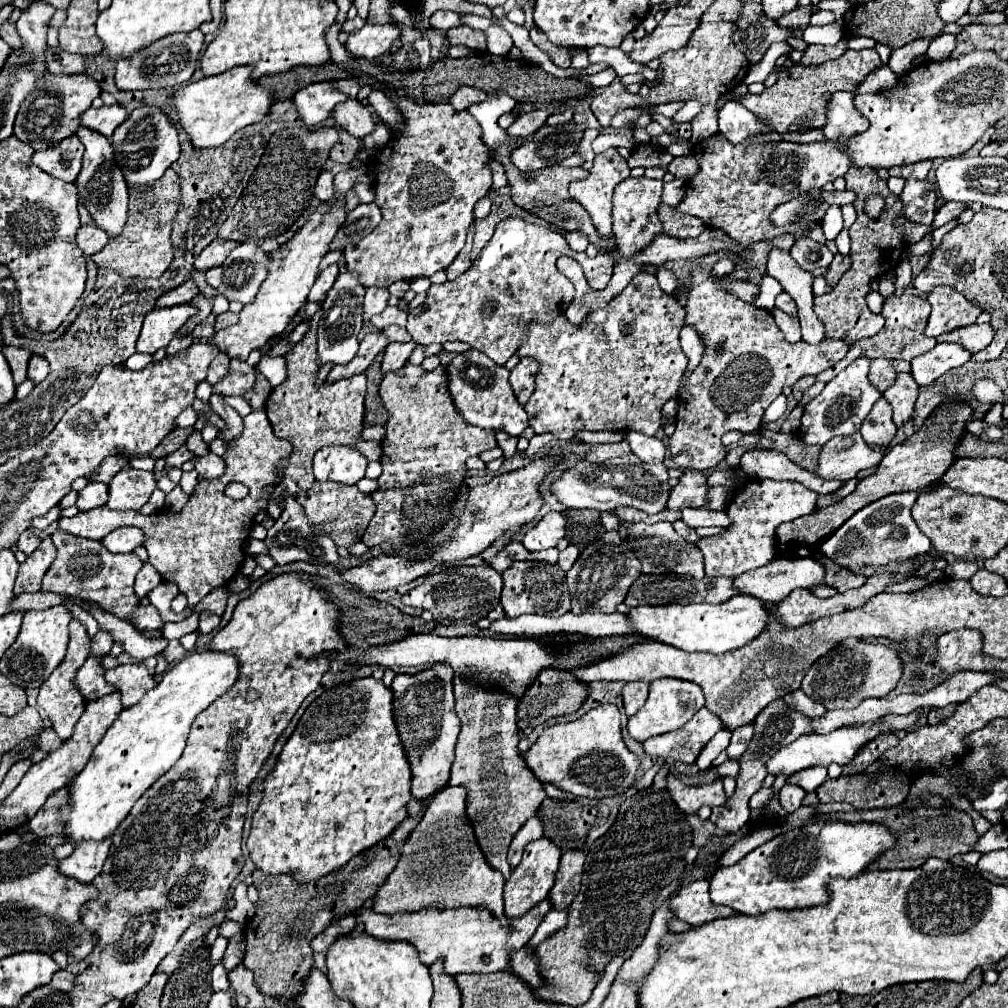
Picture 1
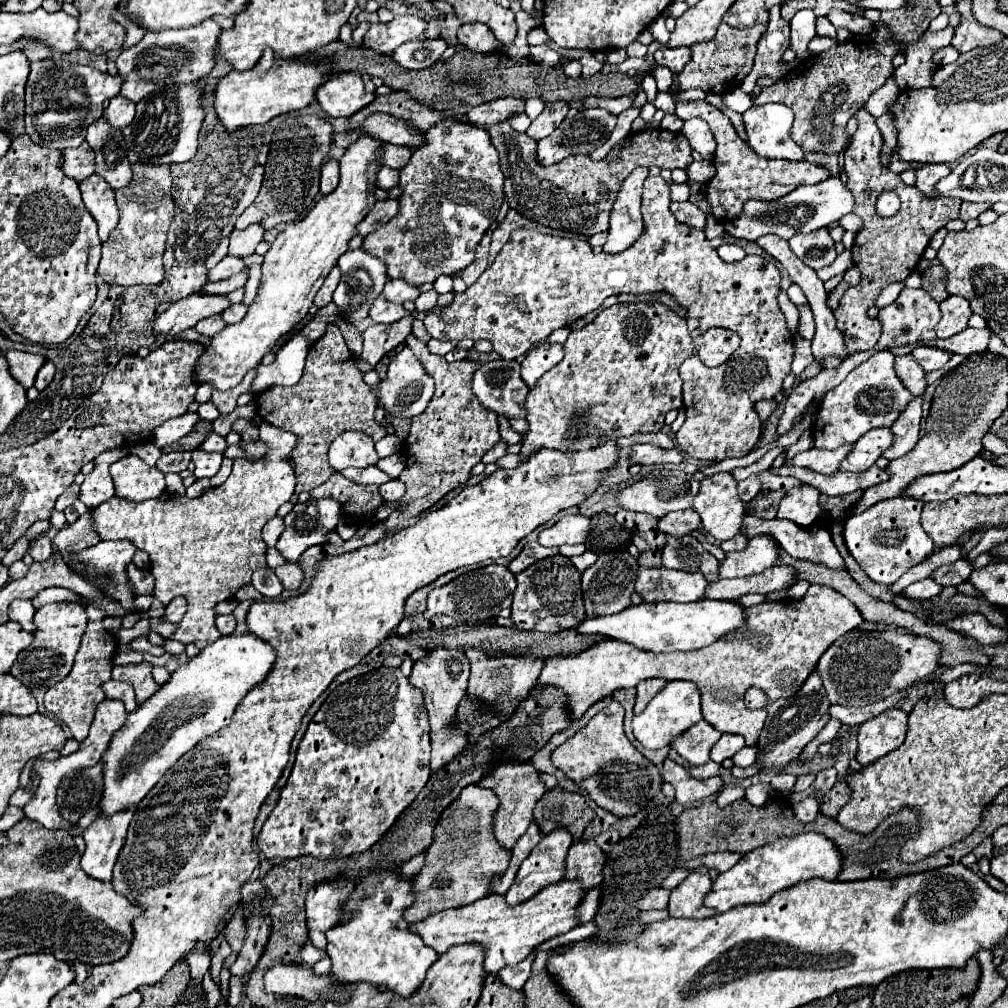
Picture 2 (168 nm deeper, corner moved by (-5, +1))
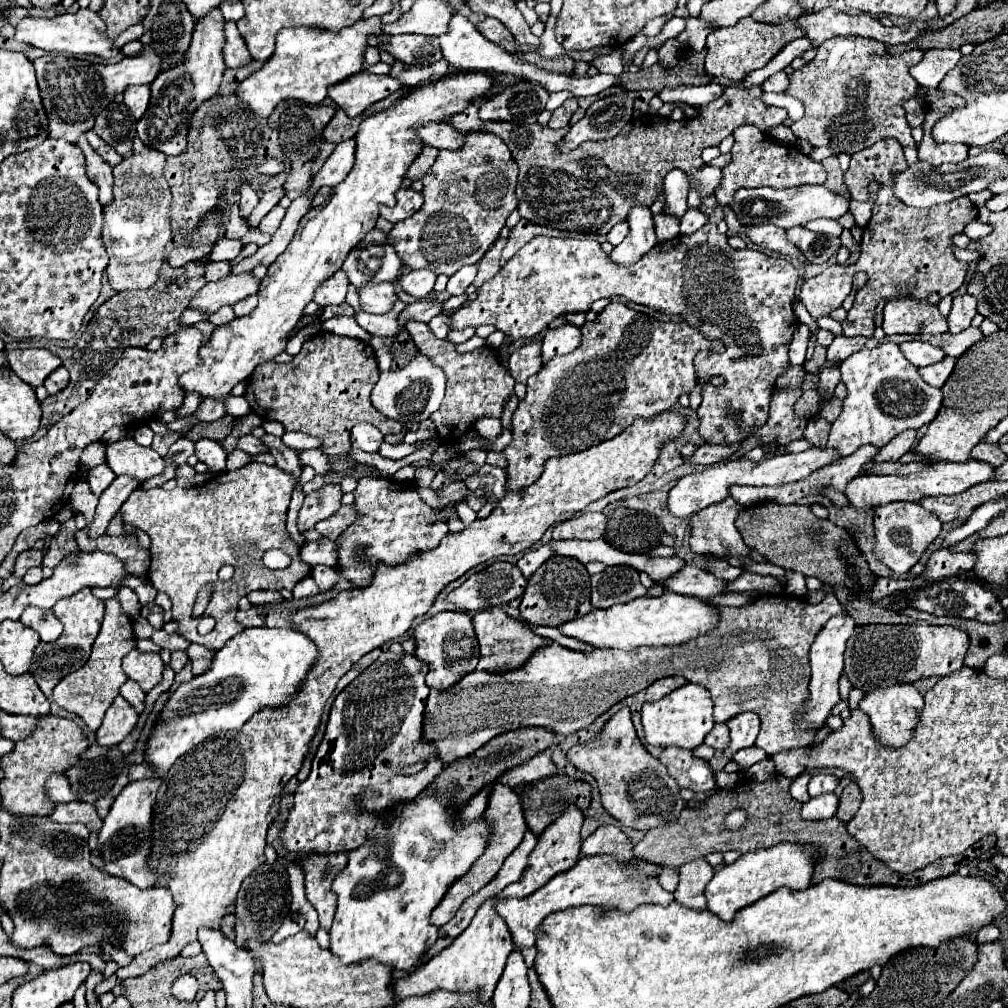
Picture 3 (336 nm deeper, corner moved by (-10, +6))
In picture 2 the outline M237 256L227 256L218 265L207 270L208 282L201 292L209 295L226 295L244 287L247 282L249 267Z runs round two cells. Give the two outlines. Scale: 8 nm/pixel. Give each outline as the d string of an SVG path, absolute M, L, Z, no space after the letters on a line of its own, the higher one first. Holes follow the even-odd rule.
M237 256L224 257L218 265L207 270L208 282L223 281L241 272L249 273L249 267L242 260Z
M241 272L237 275L231 275L229 279L216 282L206 282L201 292L209 293L209 295L226 295L244 287L247 282L248 273Z

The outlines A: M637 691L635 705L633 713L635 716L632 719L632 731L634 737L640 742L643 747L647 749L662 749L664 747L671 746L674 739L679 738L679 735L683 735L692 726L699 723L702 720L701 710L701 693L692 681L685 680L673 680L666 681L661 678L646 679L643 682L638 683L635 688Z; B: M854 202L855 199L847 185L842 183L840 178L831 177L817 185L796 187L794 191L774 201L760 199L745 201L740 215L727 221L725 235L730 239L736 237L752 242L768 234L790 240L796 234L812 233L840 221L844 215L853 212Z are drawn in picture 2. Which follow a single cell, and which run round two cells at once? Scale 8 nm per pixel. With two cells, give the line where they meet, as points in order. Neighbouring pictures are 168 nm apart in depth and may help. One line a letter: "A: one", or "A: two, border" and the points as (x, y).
A: two, border (668, 681), (646, 706), (635, 715)
B: one

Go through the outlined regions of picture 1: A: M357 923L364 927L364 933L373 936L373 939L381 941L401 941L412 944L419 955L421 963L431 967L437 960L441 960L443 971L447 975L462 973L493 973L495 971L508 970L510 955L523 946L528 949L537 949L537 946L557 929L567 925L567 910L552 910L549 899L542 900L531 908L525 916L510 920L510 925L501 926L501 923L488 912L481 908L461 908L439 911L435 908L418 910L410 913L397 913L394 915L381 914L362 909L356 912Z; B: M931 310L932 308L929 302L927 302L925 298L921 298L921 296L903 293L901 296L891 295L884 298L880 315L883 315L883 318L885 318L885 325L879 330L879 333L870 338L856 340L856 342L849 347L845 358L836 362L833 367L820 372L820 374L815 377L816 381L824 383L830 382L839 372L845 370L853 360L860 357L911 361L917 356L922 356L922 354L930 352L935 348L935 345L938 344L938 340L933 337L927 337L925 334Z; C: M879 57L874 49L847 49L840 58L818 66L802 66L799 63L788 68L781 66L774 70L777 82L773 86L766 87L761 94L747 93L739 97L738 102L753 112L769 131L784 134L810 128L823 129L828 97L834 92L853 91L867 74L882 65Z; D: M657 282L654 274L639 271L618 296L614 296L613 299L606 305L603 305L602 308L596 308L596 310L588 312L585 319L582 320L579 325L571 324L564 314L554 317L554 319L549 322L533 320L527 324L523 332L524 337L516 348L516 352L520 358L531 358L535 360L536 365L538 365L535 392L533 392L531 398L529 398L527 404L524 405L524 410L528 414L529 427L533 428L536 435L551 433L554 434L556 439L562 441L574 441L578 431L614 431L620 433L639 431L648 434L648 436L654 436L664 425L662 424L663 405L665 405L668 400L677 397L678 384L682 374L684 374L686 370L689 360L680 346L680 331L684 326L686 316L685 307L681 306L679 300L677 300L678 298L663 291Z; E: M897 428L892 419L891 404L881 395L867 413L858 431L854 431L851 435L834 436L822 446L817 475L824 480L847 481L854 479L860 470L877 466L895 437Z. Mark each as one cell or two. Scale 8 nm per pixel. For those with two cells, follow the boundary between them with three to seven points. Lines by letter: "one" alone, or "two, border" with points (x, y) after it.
A: two, border (551, 910), (539, 922), (528, 939), (528, 944)
B: one
C: one
D: one
E: two, border (858, 431), (873, 446), (882, 446), (885, 449)

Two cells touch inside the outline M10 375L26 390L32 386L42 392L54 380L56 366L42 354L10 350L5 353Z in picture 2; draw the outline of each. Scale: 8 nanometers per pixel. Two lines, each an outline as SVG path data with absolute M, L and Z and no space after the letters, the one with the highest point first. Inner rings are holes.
M10 350L4 356L8 362L10 375L26 390L34 386L38 370L44 366L47 360L47 357L42 354L24 353L17 350Z
M46 360L44 366L38 370L33 387L37 389L38 392L42 392L43 389L46 389L51 381L54 380L56 371L56 366L54 366L52 362Z

